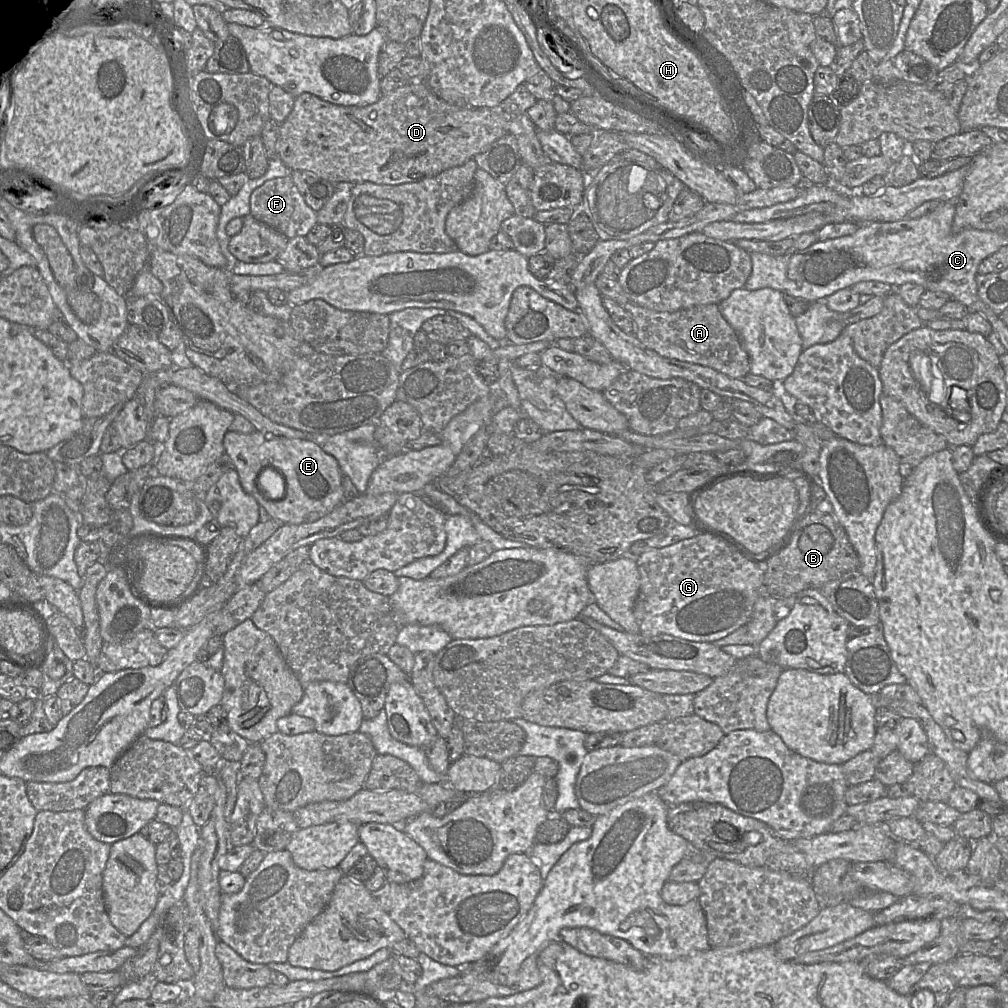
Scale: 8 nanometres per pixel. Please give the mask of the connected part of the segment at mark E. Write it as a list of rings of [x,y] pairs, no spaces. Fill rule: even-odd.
[[[255,430],[250,434],[227,431],[223,438],[225,453],[231,458],[244,491],[254,497],[259,506],[262,506],[272,519],[282,524],[301,524],[315,521],[329,514],[343,501],[343,474],[337,460],[325,453],[320,446],[309,440],[289,439],[284,437],[266,436]],[[265,469],[274,469],[280,474],[285,483],[285,492],[281,498],[268,498],[258,487],[259,474]]]

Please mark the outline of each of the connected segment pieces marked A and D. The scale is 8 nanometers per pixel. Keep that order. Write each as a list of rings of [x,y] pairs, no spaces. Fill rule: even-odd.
[[[600,274],[594,284],[602,297],[613,299],[628,311],[635,323],[633,334],[646,348],[661,356],[713,368],[732,378],[750,373],[749,355],[736,332],[725,320],[718,304],[707,304],[675,312],[658,312],[632,302],[618,280]]]
[[[421,78],[416,81],[409,81],[408,84],[381,95],[377,102],[365,107],[336,105],[324,101],[313,94],[302,93],[295,98],[291,113],[278,127],[276,152],[282,162],[292,171],[303,170],[314,173],[332,184],[337,184],[339,182],[350,182],[352,184],[372,182],[379,185],[399,185],[436,176],[447,169],[463,165],[468,160],[473,159],[475,155],[484,151],[491,143],[509,133],[509,118],[511,117],[501,110],[500,105],[497,108],[474,108],[451,105],[435,95],[430,88],[422,82]]]

